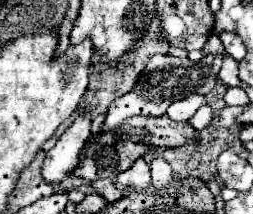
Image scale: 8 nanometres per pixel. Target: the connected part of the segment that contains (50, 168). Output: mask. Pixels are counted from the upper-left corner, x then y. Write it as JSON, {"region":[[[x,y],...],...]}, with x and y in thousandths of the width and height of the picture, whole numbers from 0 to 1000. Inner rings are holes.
{"region":[[[308,542],[292,579],[261,598],[261,617],[229,645],[221,682],[182,710],[182,748],[166,776],[166,832],[190,860],[237,860],[253,832],[269,832],[308,757],[316,757],[316,701],[340,682],[356,626],[356,561],[332,542]]]}

